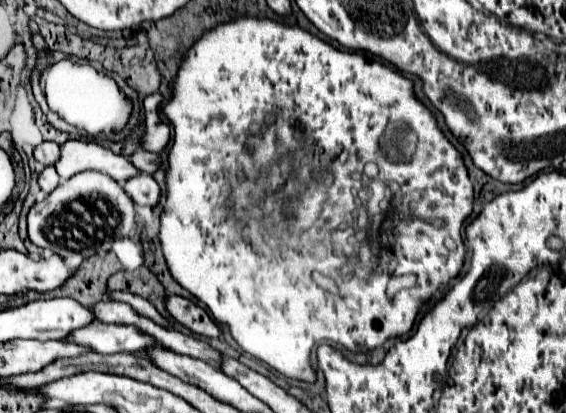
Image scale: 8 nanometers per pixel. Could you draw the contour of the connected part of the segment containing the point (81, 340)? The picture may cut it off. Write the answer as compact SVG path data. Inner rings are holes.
M90 323L86 327L74 329L70 335L62 339L62 343L74 343L86 347L94 353L120 353L120 351L138 351L146 345L156 345L138 329L130 329L126 325L98 325Z

